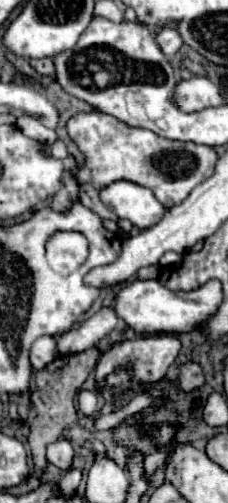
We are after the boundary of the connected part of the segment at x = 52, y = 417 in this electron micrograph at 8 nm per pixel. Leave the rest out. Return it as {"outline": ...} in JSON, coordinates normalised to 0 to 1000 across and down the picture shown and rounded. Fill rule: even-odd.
{"outline":[[[386,692],[368,700],[342,704],[289,704],[289,708],[254,708],[237,712],[202,732],[184,736],[149,736],[149,755],[158,755],[158,775],[132,779],[132,799],[149,811],[149,831],[123,831],[132,843],[132,891],[140,891],[140,907],[158,918],[158,934],[184,938],[202,930],[202,883],[237,879],[263,863],[281,847],[307,847],[333,835],[333,787],[360,771],[360,763],[377,759],[377,751],[404,744],[421,720],[439,716],[447,696],[430,692]]]}

